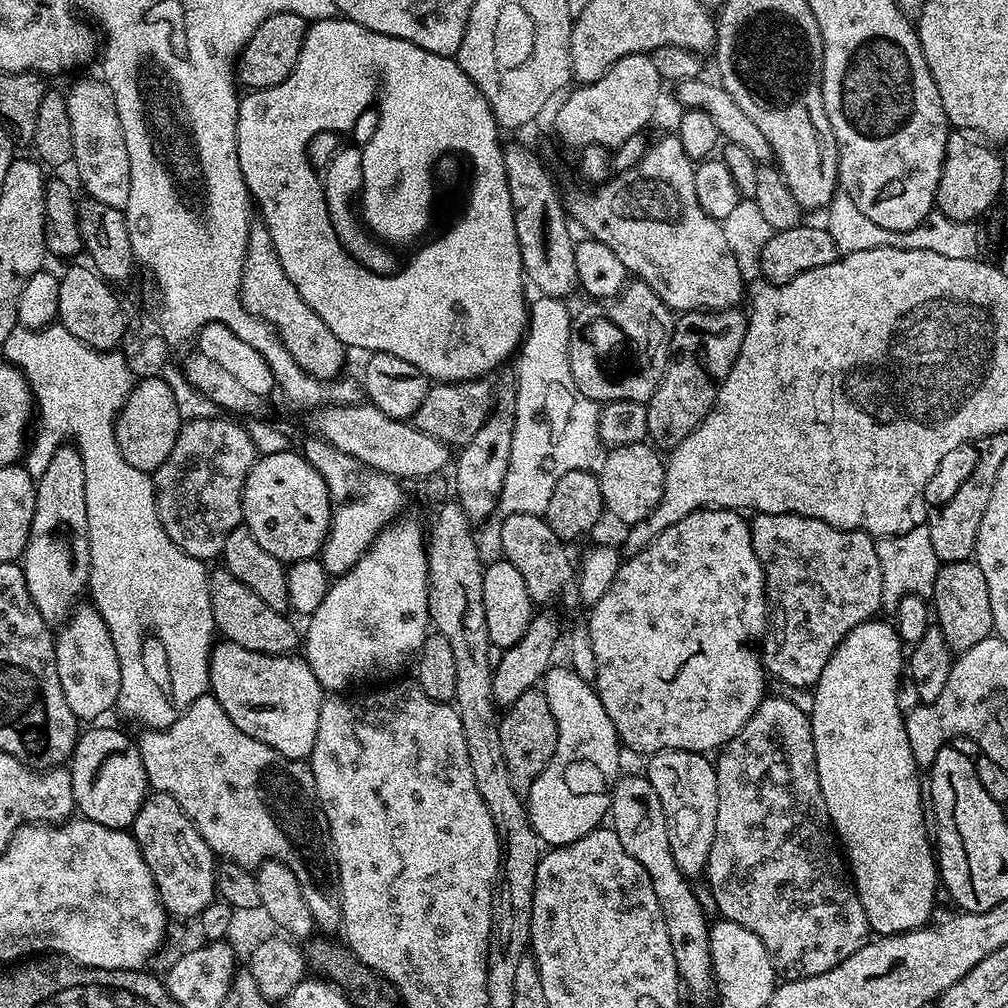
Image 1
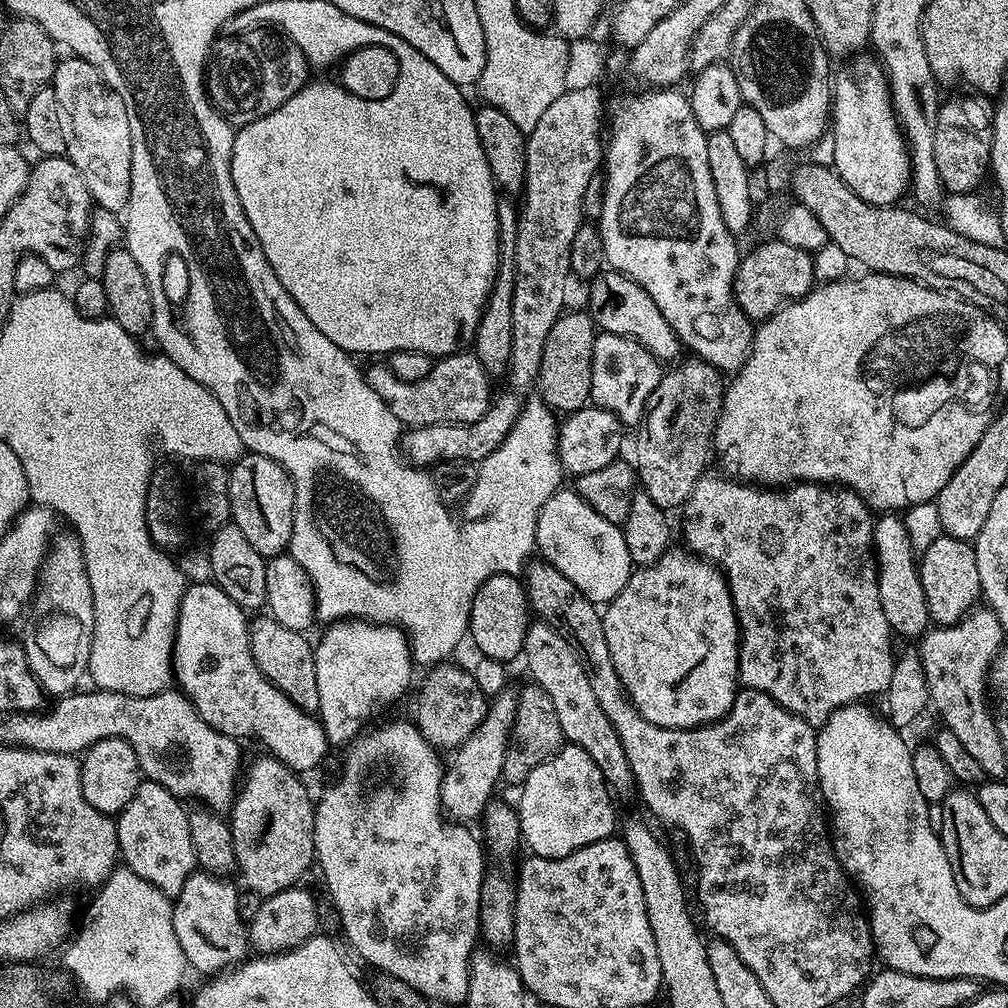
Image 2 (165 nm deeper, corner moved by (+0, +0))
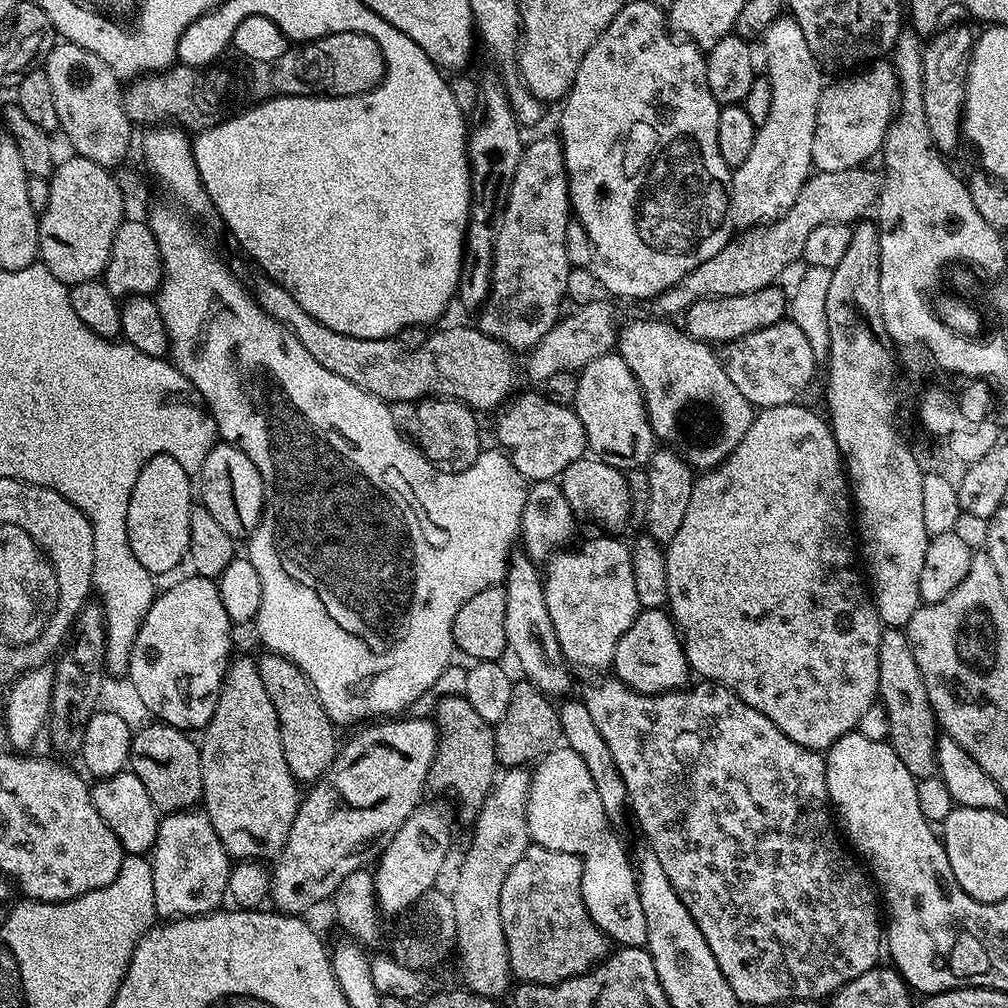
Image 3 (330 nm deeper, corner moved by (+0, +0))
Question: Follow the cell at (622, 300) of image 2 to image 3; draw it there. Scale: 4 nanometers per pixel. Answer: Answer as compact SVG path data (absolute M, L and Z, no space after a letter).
M651 318L652 320L632 320L628 325L621 327L618 332L618 354L626 362L626 366L630 366L630 370L634 374L634 378L638 378L638 386L644 395L644 405L648 411L648 421L652 427L652 433L656 435L657 441L661 445L667 446L683 456L685 462L690 465L693 470L707 470L716 468L719 464L730 455L738 446L738 442L742 442L742 438L746 438L746 430L750 430L754 419L754 409L750 402L746 402L746 398L742 398L742 394L734 386L734 382L730 382L729 376L726 374L724 365L720 362L720 357L709 345L703 344L700 340L695 340L684 331L683 327L674 325L664 318Z

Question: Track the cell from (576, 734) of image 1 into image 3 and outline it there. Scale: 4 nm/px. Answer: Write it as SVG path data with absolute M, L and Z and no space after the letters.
M557 746L535 765L531 778L528 791L528 834L531 843L551 852L565 852L580 857L584 866L584 873L580 876L580 893L584 896L584 905L590 918L604 931L609 941L630 948L647 945L648 919L646 914L642 914L636 868L633 861L632 864L628 861L628 852L623 842L616 837L617 829L609 820L606 810L602 810L602 801L598 799L598 790L594 786L594 778L590 778L590 770L586 770L586 762L582 762L574 750Z

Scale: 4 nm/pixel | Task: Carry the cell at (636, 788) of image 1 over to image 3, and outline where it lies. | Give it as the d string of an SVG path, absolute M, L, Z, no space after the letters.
M523 550L517 551L511 557L508 573L504 575L502 585L506 594L506 642L511 655L516 655L520 663L523 679L529 680L539 692L549 698L564 698L569 695L572 688L573 669L562 654L562 646L558 642L558 634L554 634L554 622L550 622L550 610L546 610L546 594L544 593L544 577L535 560Z

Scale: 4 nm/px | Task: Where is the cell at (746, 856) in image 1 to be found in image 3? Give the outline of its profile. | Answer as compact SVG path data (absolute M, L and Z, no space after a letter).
M609 678L609 680L602 681L601 684L594 685L593 688L586 689L582 693L582 699L586 710L590 710L590 718L594 718L594 726L598 726L598 734L602 734L602 738L606 738L606 746L610 746L610 754L614 754L614 766L618 766L618 770L622 774L622 782L626 782L631 815L633 817L636 815L636 820L640 823L640 832L648 839L647 847L658 858L658 862L662 862L662 870L666 870L666 878L670 878L670 886L676 891L678 898L682 898L682 906L686 906L686 910L690 910L690 918L694 918L698 930L702 930L702 938L706 938L706 946L710 946L710 954L714 954L726 982L730 982L730 990L734 990L741 1005L780 1004L780 1006L784 1006L790 1000L823 1001L823 996L825 998L831 997L842 986L854 982L854 978L862 978L862 974L866 974L866 970L877 967L881 963L880 952L882 956L882 908L878 903L878 892L869 873L862 867L861 861L846 847L845 841L834 823L834 816L830 811L828 787L826 786L825 757L814 750L798 746L798 742L792 742L790 738L786 738L786 734L782 734L782 730L778 730L778 726L774 726L774 722L770 722L770 718L766 718L766 714L754 710L754 706L746 706L746 702L742 702L742 698L738 698L738 694L734 694L726 686L711 682L696 683L700 684L694 685L695 683L693 683L683 690L674 692L645 694L629 688L621 680Z

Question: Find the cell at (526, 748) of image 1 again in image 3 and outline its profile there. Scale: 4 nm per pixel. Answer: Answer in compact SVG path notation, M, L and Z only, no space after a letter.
M517 679L510 690L510 707L494 725L496 733L496 763L504 768L535 765L561 743L560 714L557 705L529 680Z

